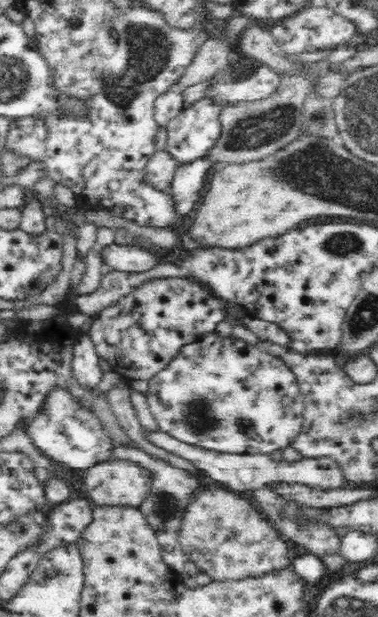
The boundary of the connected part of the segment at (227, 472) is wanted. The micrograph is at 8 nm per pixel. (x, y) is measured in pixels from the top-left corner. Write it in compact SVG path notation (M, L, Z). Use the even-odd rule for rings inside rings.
M164 432L146 433L146 439L156 443L156 445L166 448L174 454L190 460L198 469L202 469L206 476L210 476L216 482L224 482L228 488L234 492L248 495L256 490L268 487L272 483L297 483L310 488L329 490L344 489L343 472L337 461L331 458L307 458L295 461L274 460L270 453L221 453L215 450L206 450L205 448L180 442L172 435Z

